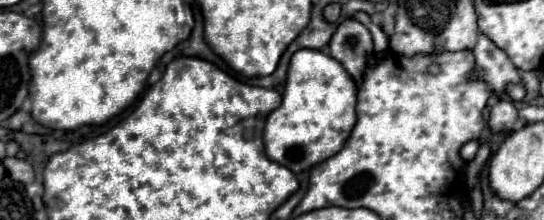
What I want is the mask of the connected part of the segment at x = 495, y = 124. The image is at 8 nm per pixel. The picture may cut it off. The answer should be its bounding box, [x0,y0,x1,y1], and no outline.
[488,98,518,132]

